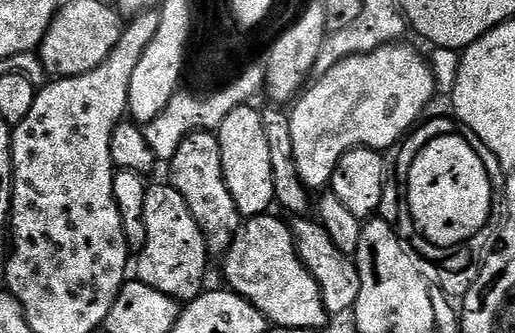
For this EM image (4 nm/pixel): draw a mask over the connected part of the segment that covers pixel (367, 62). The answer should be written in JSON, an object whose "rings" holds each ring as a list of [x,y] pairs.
{"rings":[[[407,43],[385,45],[371,53],[361,53],[355,57],[344,59],[336,67],[317,78],[314,86],[311,84],[293,102],[288,116],[292,127],[292,147],[297,173],[302,177],[303,185],[329,186],[334,176],[334,168],[338,161],[352,147],[383,147],[382,145],[397,146],[405,134],[415,128],[418,116],[430,105],[434,97],[436,80],[431,69],[431,62],[421,57]]]}

